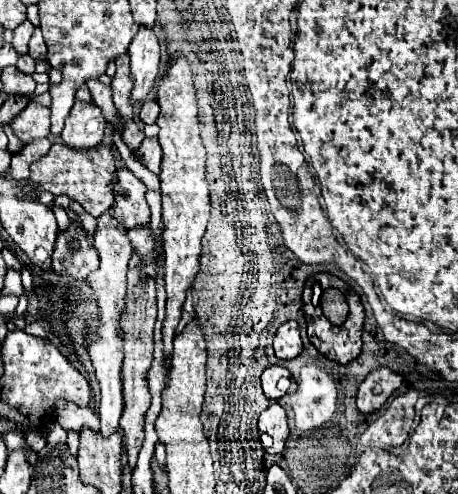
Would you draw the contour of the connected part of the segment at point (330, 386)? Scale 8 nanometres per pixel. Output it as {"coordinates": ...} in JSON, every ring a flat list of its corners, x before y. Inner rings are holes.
{"coordinates":[[313,363,303,365,299,375,299,389,291,395,295,425,301,431,321,427,333,417,335,401,337,401,337,387,333,377]]}

